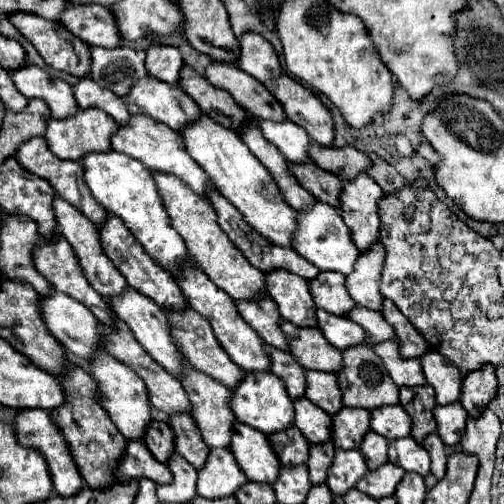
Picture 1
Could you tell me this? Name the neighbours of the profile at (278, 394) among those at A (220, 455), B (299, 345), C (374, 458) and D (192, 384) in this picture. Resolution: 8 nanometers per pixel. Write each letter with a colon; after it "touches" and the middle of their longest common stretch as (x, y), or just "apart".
A: apart
B: apart
C: apart
D: touches (230, 406)

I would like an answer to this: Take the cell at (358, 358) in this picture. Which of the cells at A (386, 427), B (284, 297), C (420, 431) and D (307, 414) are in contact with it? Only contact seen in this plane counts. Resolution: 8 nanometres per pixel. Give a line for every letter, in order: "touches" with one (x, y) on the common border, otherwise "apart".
A: touches (384, 405)
B: apart
C: touches (398, 395)
D: apart

